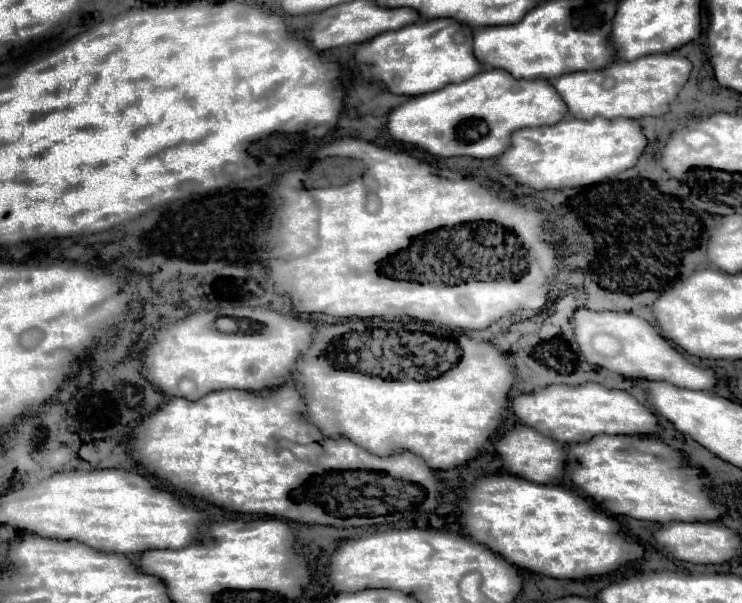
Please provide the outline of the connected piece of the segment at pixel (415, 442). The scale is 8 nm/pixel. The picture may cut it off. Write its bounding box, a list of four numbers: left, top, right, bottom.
[296,337,516,469]

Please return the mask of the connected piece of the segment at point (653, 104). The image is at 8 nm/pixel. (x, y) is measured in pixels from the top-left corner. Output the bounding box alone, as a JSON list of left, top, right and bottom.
[554,53,692,119]

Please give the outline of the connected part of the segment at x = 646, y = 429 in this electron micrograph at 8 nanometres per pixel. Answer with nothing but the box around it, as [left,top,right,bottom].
[510,383,660,443]

